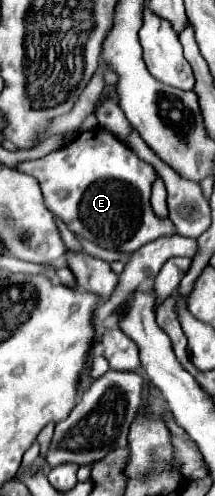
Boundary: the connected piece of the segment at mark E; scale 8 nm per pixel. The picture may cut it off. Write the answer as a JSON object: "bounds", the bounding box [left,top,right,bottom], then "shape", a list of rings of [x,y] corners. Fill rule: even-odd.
{"bounds":[17,127,175,253],"shape":[[[101,127],[79,133],[73,143],[47,157],[19,163],[17,171],[39,179],[47,209],[61,219],[71,233],[103,249],[133,253],[157,237],[175,233],[171,221],[157,219],[149,205],[151,187],[157,179],[155,169]]]}

